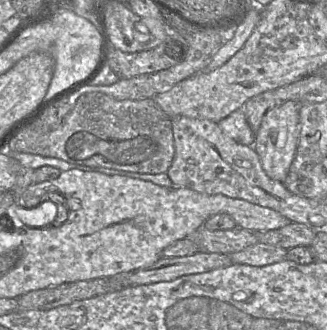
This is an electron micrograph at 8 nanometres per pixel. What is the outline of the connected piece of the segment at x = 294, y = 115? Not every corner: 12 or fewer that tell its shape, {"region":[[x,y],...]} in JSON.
{"region":[[301,103],[269,110],[254,149],[266,174],[284,182],[300,135]]}

